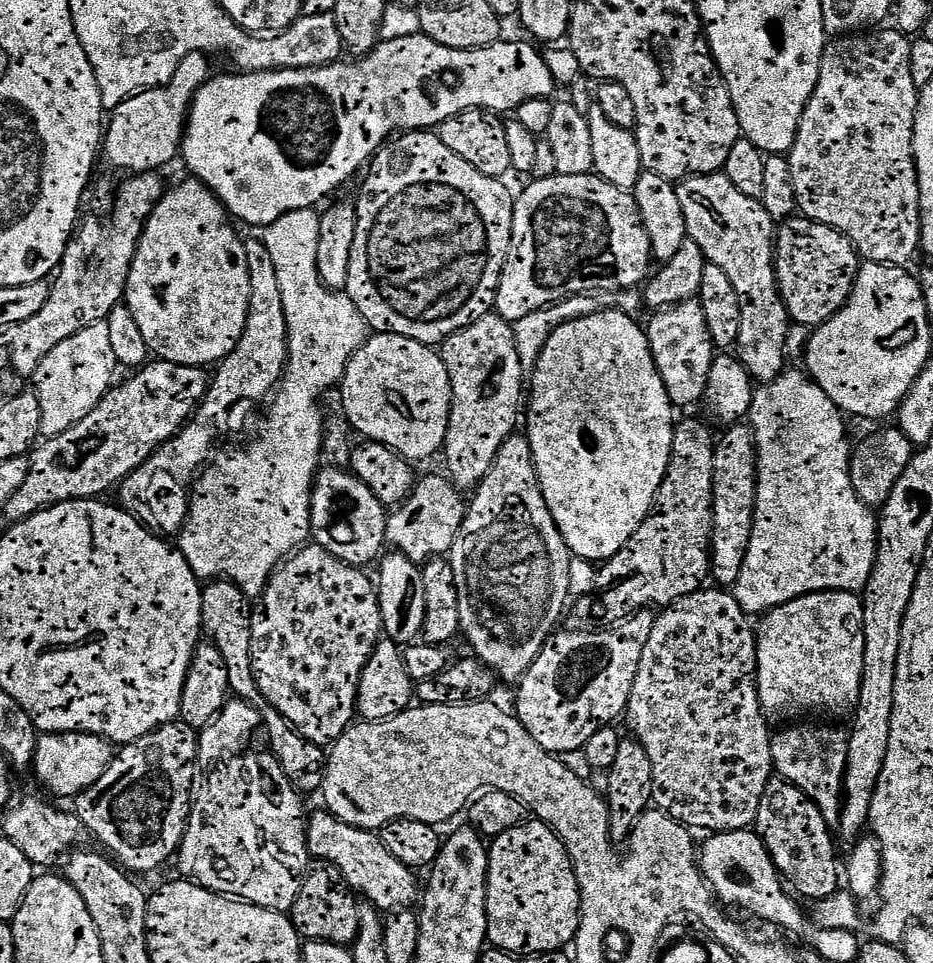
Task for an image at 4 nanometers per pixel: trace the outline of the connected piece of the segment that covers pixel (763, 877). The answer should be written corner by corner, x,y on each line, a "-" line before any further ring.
741,830
718,832
707,838
709,840
699,849
698,863
707,883
721,901
724,899
736,908
745,908
758,919
769,920
788,932
800,932
809,927
810,920
805,909
803,912
796,905
797,897
792,897
784,889
782,873
760,835
752,830

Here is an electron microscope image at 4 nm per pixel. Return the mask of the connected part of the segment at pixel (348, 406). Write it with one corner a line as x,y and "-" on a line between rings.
389,332
369,335
362,347
350,358
338,395
344,401
344,413
353,429
365,441
384,444
409,462
428,460
435,452
437,455
443,449
448,433
448,415
452,409
452,387
448,367
442,362
435,347

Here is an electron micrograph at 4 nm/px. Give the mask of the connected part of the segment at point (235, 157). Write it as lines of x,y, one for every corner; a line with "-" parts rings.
423,34
393,40
384,38
371,52
361,55
357,59
360,60
357,64
333,62
320,64
317,68
273,68
267,72
236,70
233,71
233,76
213,75
198,89
192,99
192,108
188,111
188,127
184,129
182,160
188,163
188,168
192,171
189,173
200,183
205,184
237,221
245,220
246,223
253,224
257,230
263,230
294,210
315,209
319,200
326,199
335,188
342,187
360,167
361,171
372,157
389,143
390,137
401,130
436,130
442,122
446,122
446,118
457,116
471,108
482,108
485,112
497,114
505,114
504,112
512,114
518,106
522,106
522,102
530,98
551,97
553,95
551,92
557,91
558,85
552,79
543,55
539,51
535,52
531,48
533,47
531,43
528,43
529,45
504,43
488,44
485,48
451,48

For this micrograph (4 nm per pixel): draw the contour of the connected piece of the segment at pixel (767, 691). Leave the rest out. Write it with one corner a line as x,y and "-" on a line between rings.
817,590
806,594
805,596
799,596
796,600
791,600
786,602
782,606
772,609
771,612
767,613
763,617
764,620
764,629
761,627
758,632
758,643
756,645
756,681
760,685
760,704
764,707
764,714
768,717
769,721
776,722
776,720
788,720
784,722
792,722
797,718
824,718
820,716
848,716
851,717
855,713
856,709
860,706
860,696
863,693
864,686
864,663
866,662
866,630
864,629
864,606
865,601
861,599
857,593
854,592
841,592
839,590

